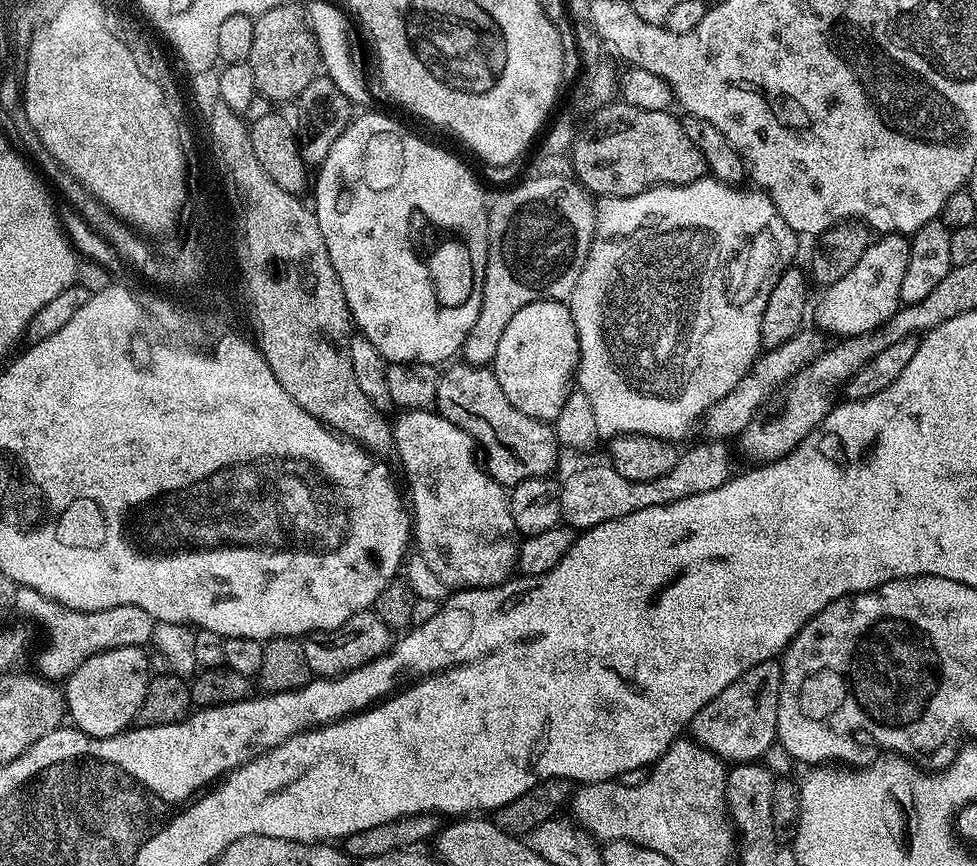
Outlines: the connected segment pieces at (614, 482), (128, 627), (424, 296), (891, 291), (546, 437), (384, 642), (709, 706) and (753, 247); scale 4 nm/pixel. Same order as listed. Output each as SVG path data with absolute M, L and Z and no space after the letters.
M708 438L705 441L705 444L694 445L689 452L681 451L678 466L674 466L670 474L650 482L629 482L607 463L592 464L589 468L580 468L563 477L560 485L560 515L563 523L576 530L593 528L602 522L617 520L650 506L673 504L694 494L706 494L706 490L718 490L718 486L722 486L733 475L732 452L721 439Z
M17 587L15 607L21 608L28 616L52 616L56 623L55 641L40 656L39 675L53 682L67 681L68 677L86 662L86 658L94 658L94 654L102 654L106 650L119 648L144 648L152 644L152 635L157 620L142 606L114 606L106 610L83 612L67 608L57 600L51 600L33 588Z
M380 112L359 116L346 126L346 130L342 130L342 134L338 134L334 146L330 146L330 154L318 165L317 172L320 173L316 176L314 203L316 221L322 230L330 262L342 282L350 319L359 335L370 338L385 361L440 366L451 361L451 356L463 349L466 334L470 334L470 326L474 326L474 318L478 318L482 294L472 296L472 300L456 312L436 312L432 292L428 292L428 280L424 280L424 268L420 268L421 253L412 249L414 221L409 218L408 212L404 212L408 204L400 200L400 192L392 192L392 196L388 196L388 188L392 188L392 184L388 184L388 172L392 172L388 164L392 164L392 160L400 164L400 156L404 156L404 136L409 129Z
M884 234L873 239L869 244L866 254L858 258L858 266L846 274L846 278L838 278L838 282L827 285L820 296L820 301L815 301L816 320L821 324L819 327L825 333L837 332L837 337L857 336L863 332L874 330L886 322L902 306L900 303L900 291L902 290L902 274L906 274L906 262L908 261L909 241L900 234Z
M456 363L440 372L435 411L472 436L482 453L483 467L500 485L515 486L535 476L548 476L562 453L553 425L530 418L514 407L502 394L491 367Z
M369 610L346 618L346 622L337 628L310 632L303 637L302 643L313 677L335 678L366 666L379 656L385 656L394 643L394 632L386 626L386 622L382 622L382 618L376 616L375 611Z
M767 660L742 674L718 698L706 702L690 725L691 739L725 762L747 764L759 761L777 743L778 698L782 682L781 661Z
M705 178L689 184L661 184L633 196L609 196L599 201L596 238L592 241L588 261L578 278L578 286L572 291L570 307L580 343L578 388L586 394L586 398L590 398L594 418L598 418L598 434L601 438L653 436L659 440L680 442L695 426L696 419L698 424L705 413L715 408L723 396L734 390L734 386L738 386L760 355L762 314L771 288L781 273L795 261L792 259L796 256L798 236L790 226L786 226L782 214L778 214L774 202L770 202L766 193L759 190L738 191L737 187L723 184L720 180Z

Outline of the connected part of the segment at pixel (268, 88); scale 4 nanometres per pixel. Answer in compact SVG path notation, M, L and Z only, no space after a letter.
M286 2L255 17L252 25L254 42L250 46L246 63L254 70L257 93L273 105L284 104L287 100L299 101L302 90L310 86L322 68L319 46L315 42L305 9Z

